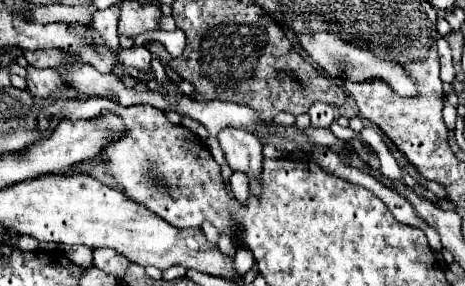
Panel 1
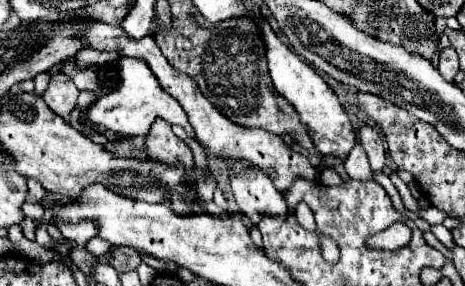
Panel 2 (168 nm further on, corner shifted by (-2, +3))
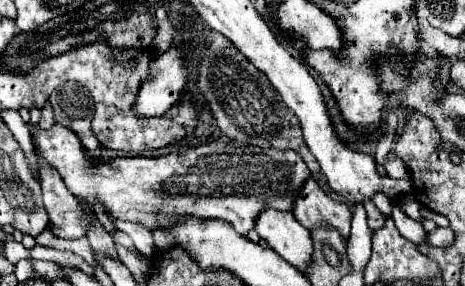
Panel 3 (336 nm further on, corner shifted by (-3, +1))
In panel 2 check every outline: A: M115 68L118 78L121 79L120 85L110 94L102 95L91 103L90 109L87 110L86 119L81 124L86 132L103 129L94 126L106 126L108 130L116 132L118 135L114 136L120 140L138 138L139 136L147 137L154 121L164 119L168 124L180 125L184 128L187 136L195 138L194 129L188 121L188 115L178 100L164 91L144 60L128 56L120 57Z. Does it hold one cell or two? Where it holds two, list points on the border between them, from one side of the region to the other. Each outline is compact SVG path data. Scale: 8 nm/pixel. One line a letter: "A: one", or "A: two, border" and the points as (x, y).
A: one

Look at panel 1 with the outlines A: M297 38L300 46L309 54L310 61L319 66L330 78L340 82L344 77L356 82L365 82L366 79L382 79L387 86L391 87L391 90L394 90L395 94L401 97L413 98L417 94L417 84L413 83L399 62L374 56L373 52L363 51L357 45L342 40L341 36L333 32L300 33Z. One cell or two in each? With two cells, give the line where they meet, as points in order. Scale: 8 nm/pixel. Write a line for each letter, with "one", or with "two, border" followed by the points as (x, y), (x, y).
A: one

